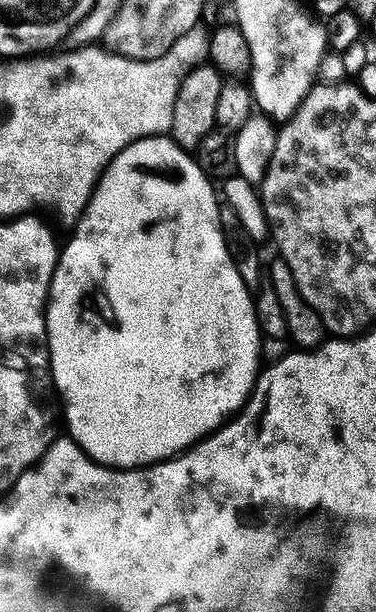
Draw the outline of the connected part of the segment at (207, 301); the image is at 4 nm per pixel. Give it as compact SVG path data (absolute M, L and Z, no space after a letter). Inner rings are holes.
M161 134L159 136L147 136L122 150L104 168L104 173L100 175L100 180L96 183L96 188L92 191L92 197L88 199L88 204L84 207L84 215L76 221L72 237L68 240L68 245L61 247L58 252L56 270L52 275L52 285L48 291L48 307L44 313L44 321L48 327L48 363L52 365L52 383L58 393L59 403L62 405L62 420L68 423L67 435L76 441L82 451L97 464L104 464L108 468L146 468L153 464L158 464L162 460L169 460L171 456L178 456L182 452L188 451L193 444L203 440L206 436L211 436L221 424L236 415L243 408L244 403L252 395L252 387L256 384L256 378L262 368L260 358L260 341L262 333L256 321L256 301L253 293L248 291L246 282L242 282L242 274L234 266L230 258L230 250L224 241L224 235L220 229L220 204L218 203L218 192L212 189L213 181L200 169L199 164L185 149L177 146L171 135Z

